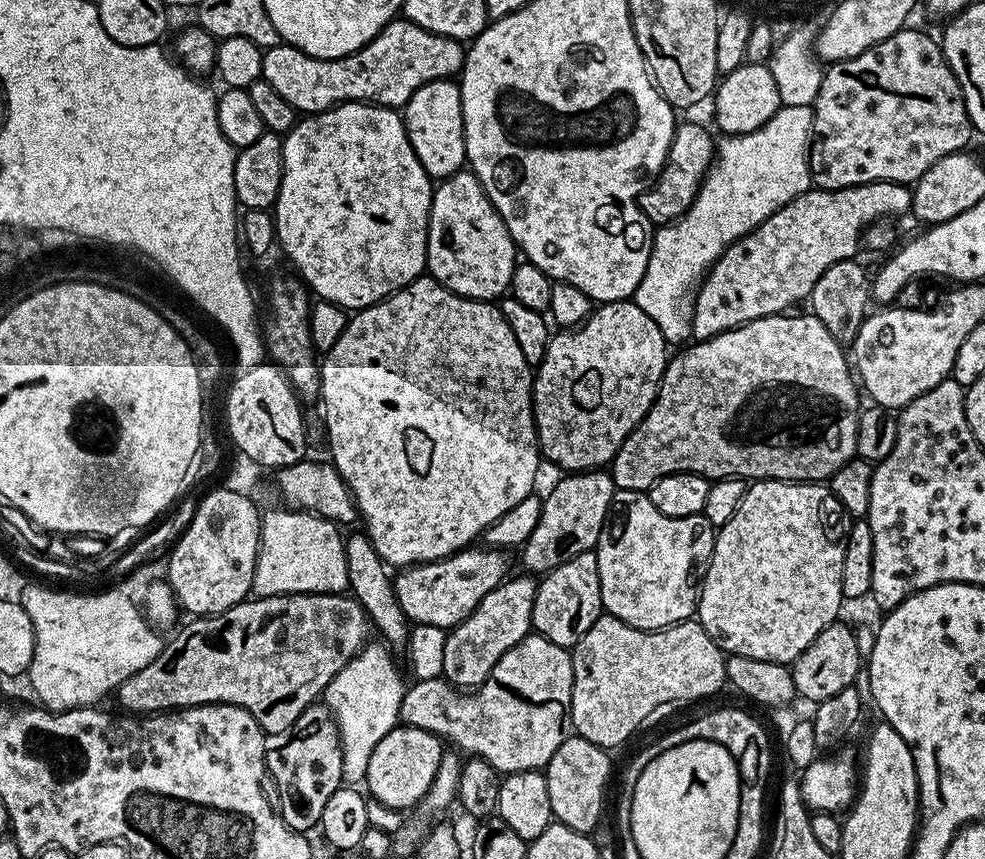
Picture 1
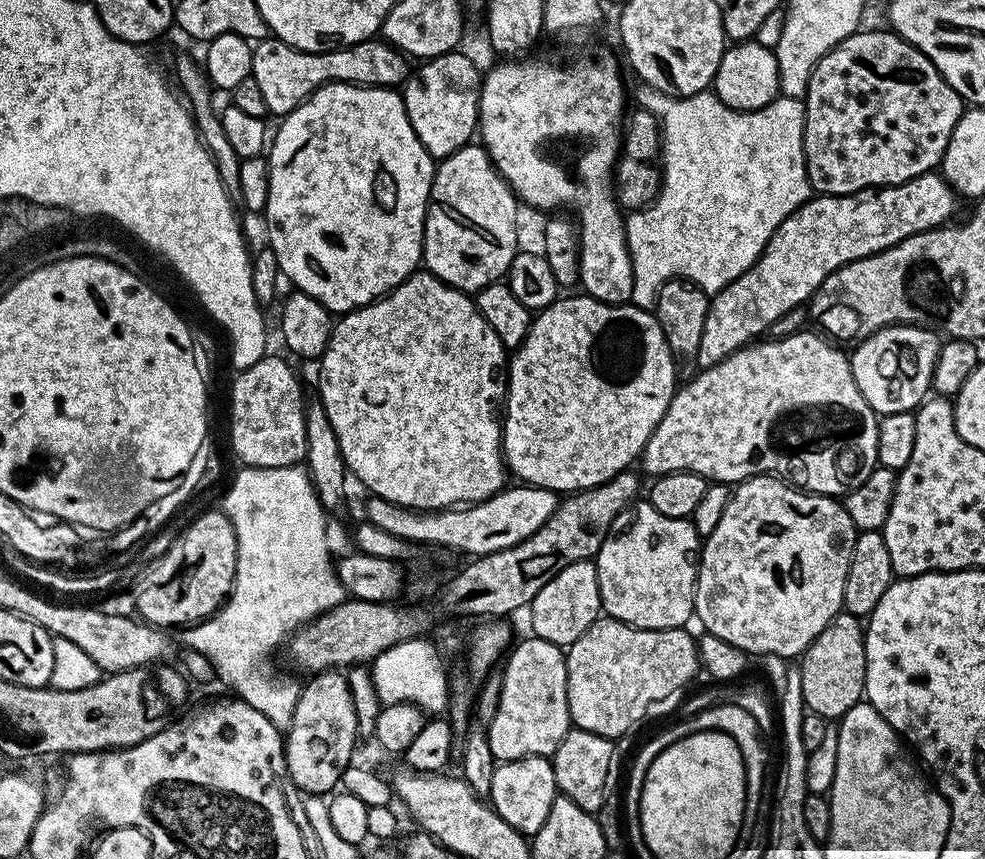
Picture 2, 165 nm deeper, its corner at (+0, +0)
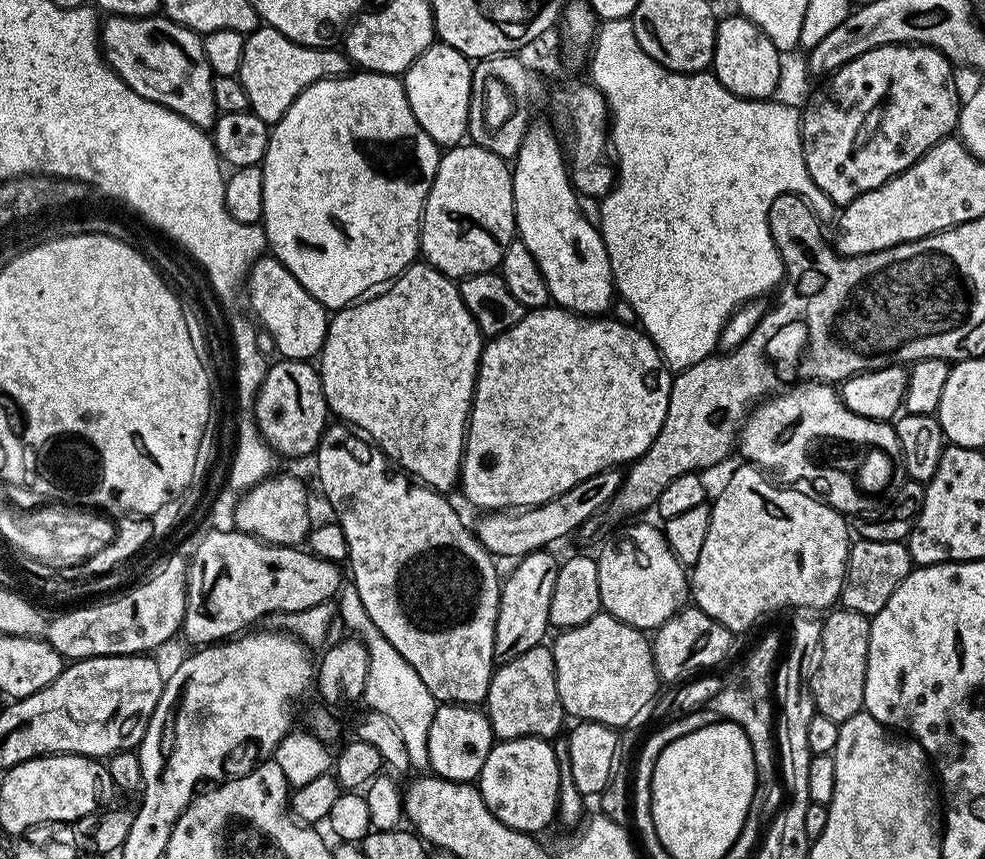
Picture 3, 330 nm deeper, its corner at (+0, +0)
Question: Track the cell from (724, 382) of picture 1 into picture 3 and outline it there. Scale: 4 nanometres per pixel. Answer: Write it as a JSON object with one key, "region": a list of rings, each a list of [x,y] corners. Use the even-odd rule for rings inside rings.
{"region":[[[811,383],[812,384],[796,384],[793,388],[786,389],[781,396],[774,397],[773,400],[765,399],[763,402],[757,403],[755,407],[749,411],[746,419],[743,421],[742,442],[744,438],[744,445],[741,446],[740,452],[746,459],[748,459],[745,461],[747,461],[749,465],[755,466],[761,470],[767,470],[769,473],[777,472],[777,474],[781,476],[779,479],[783,481],[785,485],[798,486],[800,491],[809,493],[823,500],[824,503],[830,505],[832,508],[835,508],[836,511],[841,514],[849,514],[848,512],[852,512],[851,514],[859,514],[864,511],[866,501],[869,498],[879,497],[881,493],[889,487],[888,479],[892,476],[892,456],[894,460],[894,453],[898,448],[896,442],[896,429],[891,423],[883,420],[871,420],[870,418],[859,416],[858,414],[850,411],[850,409],[844,405],[844,399],[840,396],[839,391],[837,391],[831,383]]]}

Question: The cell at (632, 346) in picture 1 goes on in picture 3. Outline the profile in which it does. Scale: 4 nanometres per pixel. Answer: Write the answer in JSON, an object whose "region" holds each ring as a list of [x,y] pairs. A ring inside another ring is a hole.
{"region":[[[545,306],[535,310],[525,311],[522,322],[518,322],[518,326],[514,326],[510,330],[506,330],[501,336],[493,336],[485,343],[484,352],[480,355],[480,369],[476,375],[476,396],[472,400],[472,414],[468,418],[468,437],[464,440],[464,463],[460,465],[459,483],[464,484],[464,496],[472,504],[487,509],[489,506],[507,506],[512,510],[522,508],[533,508],[535,504],[545,504],[548,500],[552,500],[555,496],[560,496],[566,490],[570,490],[574,486],[578,486],[578,482],[582,482],[586,478],[590,478],[599,472],[607,472],[615,469],[616,464],[627,466],[636,460],[649,446],[654,442],[654,438],[658,434],[658,430],[662,430],[662,422],[666,418],[666,410],[670,402],[670,390],[672,389],[673,373],[664,362],[663,356],[656,349],[654,341],[648,337],[647,332],[636,324],[623,324],[613,318],[597,318],[595,316],[578,316],[575,312],[569,312],[568,309],[559,306]]]}

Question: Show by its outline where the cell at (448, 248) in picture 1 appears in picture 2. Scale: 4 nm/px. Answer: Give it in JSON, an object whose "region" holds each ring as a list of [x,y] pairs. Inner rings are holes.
{"region":[[[469,142],[454,154],[443,157],[434,168],[432,195],[428,197],[428,214],[424,217],[423,267],[451,288],[469,294],[475,294],[487,284],[497,283],[507,277],[510,262],[518,251],[516,206],[516,195],[496,171],[487,150],[479,143]]]}

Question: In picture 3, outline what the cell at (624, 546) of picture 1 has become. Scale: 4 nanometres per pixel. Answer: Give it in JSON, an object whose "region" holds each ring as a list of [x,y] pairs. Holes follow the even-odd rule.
{"region":[[[632,524],[624,528],[613,540],[608,540],[596,560],[598,566],[598,590],[600,591],[600,606],[614,618],[626,622],[641,630],[655,630],[676,615],[685,607],[690,596],[690,576],[685,565],[670,550],[668,539],[663,531],[652,524]]]}

